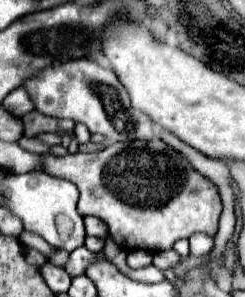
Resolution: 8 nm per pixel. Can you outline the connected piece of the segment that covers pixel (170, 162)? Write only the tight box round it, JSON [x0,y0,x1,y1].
[42,138,222,252]

